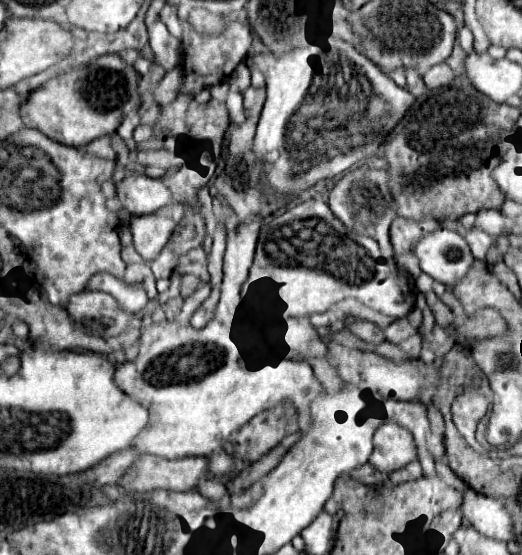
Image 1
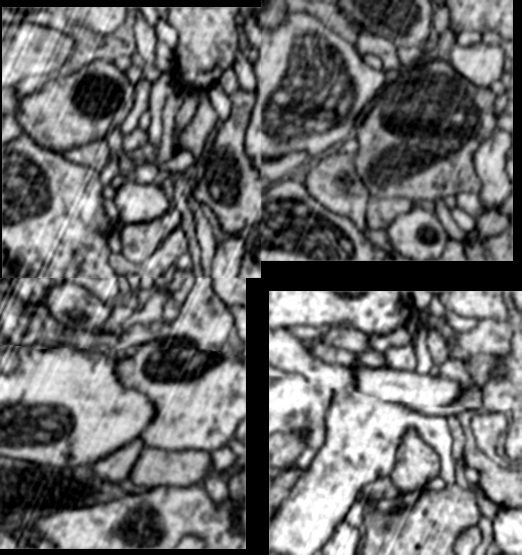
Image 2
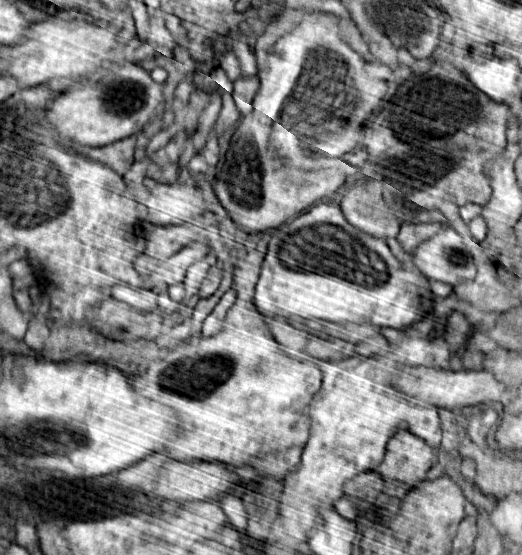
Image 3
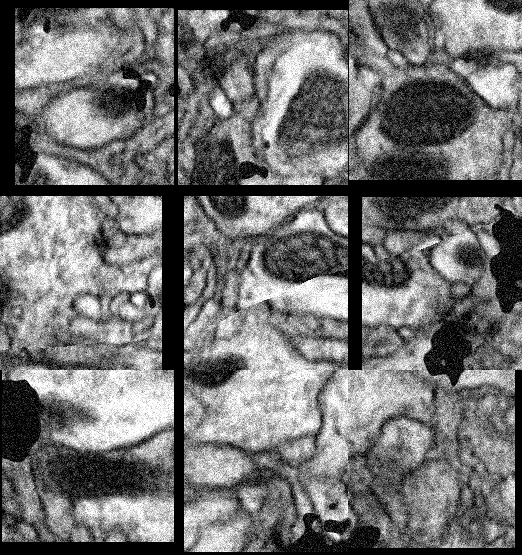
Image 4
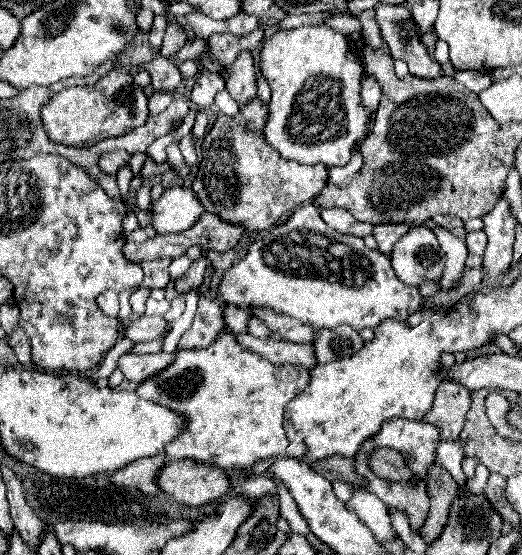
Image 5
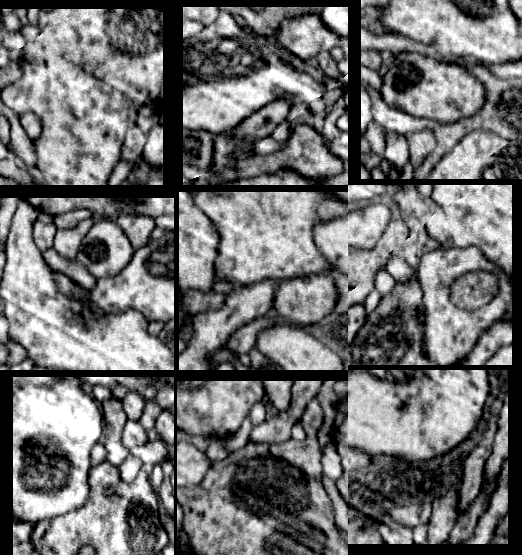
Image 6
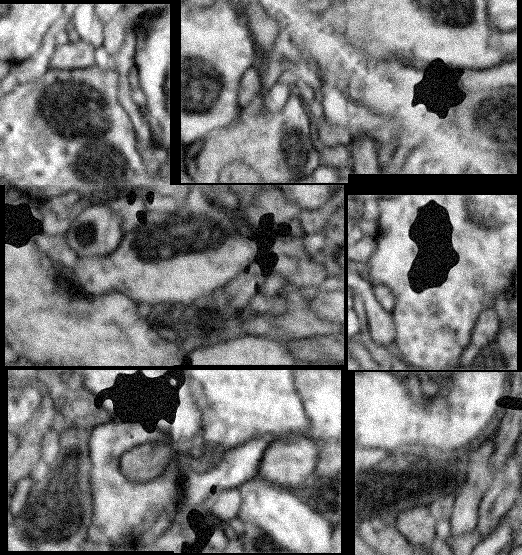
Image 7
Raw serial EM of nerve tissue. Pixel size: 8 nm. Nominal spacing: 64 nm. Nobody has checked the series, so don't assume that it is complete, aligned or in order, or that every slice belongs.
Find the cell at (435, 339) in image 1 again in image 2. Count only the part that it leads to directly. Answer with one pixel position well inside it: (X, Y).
(440, 350)

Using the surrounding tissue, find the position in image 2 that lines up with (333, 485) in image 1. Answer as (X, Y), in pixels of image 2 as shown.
(354, 499)

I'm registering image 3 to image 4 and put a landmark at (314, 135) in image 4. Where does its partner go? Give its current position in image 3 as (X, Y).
(315, 115)

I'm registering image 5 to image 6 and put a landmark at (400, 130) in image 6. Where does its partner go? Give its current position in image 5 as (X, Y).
(133, 153)

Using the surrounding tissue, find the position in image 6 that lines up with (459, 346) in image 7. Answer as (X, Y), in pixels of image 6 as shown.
(104, 173)

